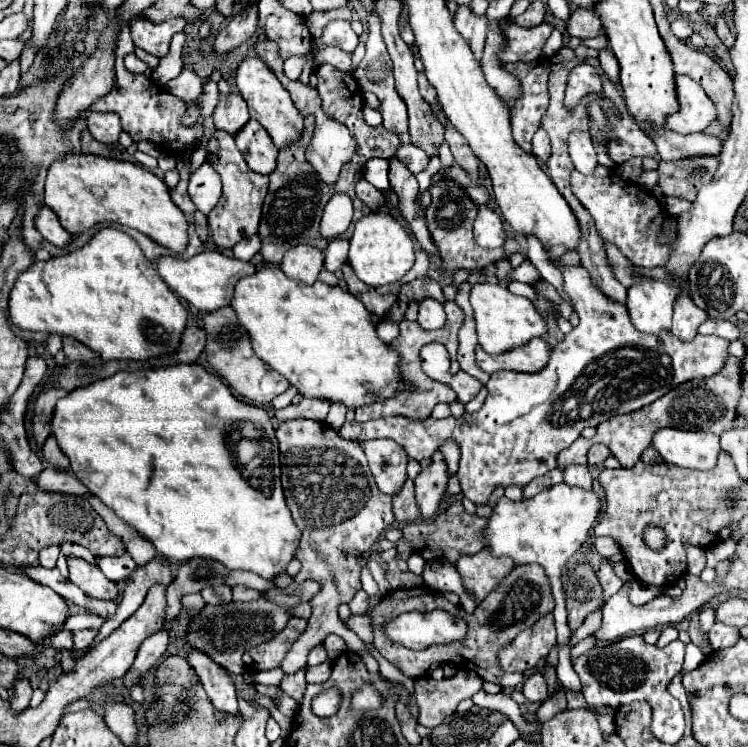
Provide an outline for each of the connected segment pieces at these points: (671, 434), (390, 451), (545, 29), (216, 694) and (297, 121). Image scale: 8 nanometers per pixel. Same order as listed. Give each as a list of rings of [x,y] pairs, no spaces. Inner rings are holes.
[[[660,428],[652,440],[666,462],[690,470],[712,470],[720,454],[720,438],[706,431]]]
[[[390,440],[362,442],[362,450],[368,458],[368,466],[378,488],[388,496],[398,494],[398,490],[402,490],[402,484],[408,478],[406,452]]]
[[[518,24],[506,26],[506,48],[502,52],[504,62],[532,62],[542,56],[542,46],[550,38],[554,26],[540,24],[534,28],[520,28]]]
[[[192,648],[188,654],[188,662],[196,670],[198,678],[202,680],[202,686],[204,686],[210,702],[214,704],[214,708],[218,712],[224,712],[230,716],[240,714],[236,688],[234,688],[234,682],[228,672],[222,666],[214,664],[206,654],[200,654],[198,650],[192,650]]]
[[[244,58],[240,62],[240,66],[236,70],[236,86],[250,108],[250,116],[266,128],[266,132],[270,134],[270,138],[274,140],[274,144],[278,148],[288,146],[300,138],[302,128],[304,128],[304,118],[296,110],[288,90],[280,84],[280,80],[274,76],[274,72],[260,58]]]

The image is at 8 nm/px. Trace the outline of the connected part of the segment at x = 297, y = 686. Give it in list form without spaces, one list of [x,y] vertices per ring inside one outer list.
[[[304,670],[296,672],[294,676],[284,676],[282,680],[282,688],[288,696],[292,696],[296,702],[302,700],[302,694],[304,694],[304,688],[306,688],[306,680],[304,680]]]

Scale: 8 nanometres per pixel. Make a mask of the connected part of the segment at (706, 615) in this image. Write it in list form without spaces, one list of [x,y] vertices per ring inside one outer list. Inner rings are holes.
[[[708,606],[706,610],[700,610],[700,622],[698,622],[700,632],[708,634],[708,630],[712,628],[712,624],[714,624],[714,612],[712,612],[712,606]]]

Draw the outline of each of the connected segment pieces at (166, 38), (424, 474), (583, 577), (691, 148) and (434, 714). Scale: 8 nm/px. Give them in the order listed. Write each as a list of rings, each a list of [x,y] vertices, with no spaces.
[[[134,18],[130,24],[130,34],[136,48],[146,50],[148,54],[154,54],[158,58],[166,56],[170,50],[170,40],[176,32],[182,32],[186,22],[182,18],[166,20],[160,24],[154,24],[146,18]]]
[[[436,452],[432,458],[432,464],[424,468],[418,478],[414,480],[416,484],[416,504],[420,508],[420,514],[424,520],[432,520],[438,512],[440,500],[446,492],[448,484],[448,474],[446,474],[446,462],[442,460],[442,454]]]
[[[580,560],[570,572],[570,580],[566,584],[566,610],[568,610],[568,626],[576,630],[584,618],[604,606],[602,586],[590,562]]]
[[[658,130],[650,136],[658,146],[662,160],[682,160],[694,156],[720,156],[722,140],[712,134],[682,136],[672,130]]]
[[[458,672],[454,678],[432,680],[416,678],[416,702],[420,706],[418,724],[426,728],[440,726],[456,712],[458,702],[472,698],[482,688],[482,678],[472,672]]]

